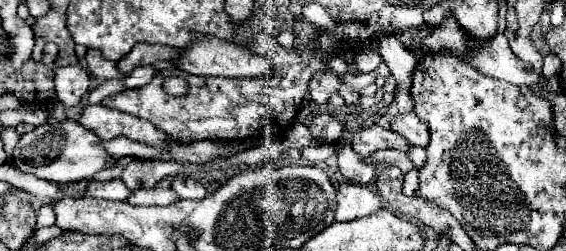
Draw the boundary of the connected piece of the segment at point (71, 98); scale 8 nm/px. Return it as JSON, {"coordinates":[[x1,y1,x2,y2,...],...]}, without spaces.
{"coordinates":[[74,62,70,66,54,66,54,84,64,106,76,106,88,92,88,70]]}

